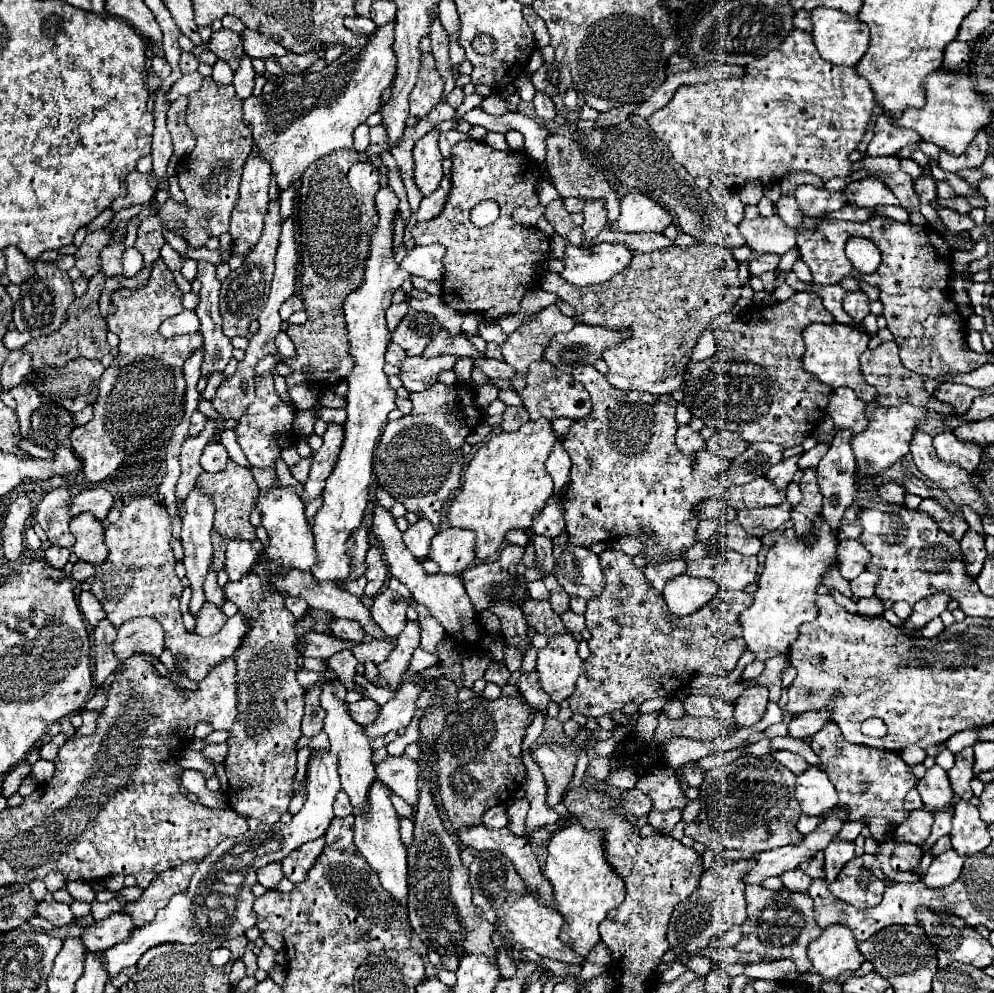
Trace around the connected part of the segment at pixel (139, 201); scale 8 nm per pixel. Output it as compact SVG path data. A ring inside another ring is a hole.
M137 171L129 173L127 175L127 195L123 199L115 199L113 203L113 211L121 211L121 209L127 209L127 207L133 207L133 205L145 205L153 199L153 189L147 185L147 175L141 175Z

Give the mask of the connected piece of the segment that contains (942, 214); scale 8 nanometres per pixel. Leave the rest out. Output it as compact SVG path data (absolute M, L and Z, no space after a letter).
M935 201L931 203L931 207L937 211L939 219L943 221L943 225L951 231L951 233L961 233L961 231L969 231L971 227L975 227L975 221L971 219L971 215L963 215L959 211L953 211L951 207L943 207L943 205L937 205Z

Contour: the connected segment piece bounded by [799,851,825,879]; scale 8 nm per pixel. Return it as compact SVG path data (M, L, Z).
M819 851L817 855L813 855L813 857L809 857L805 863L801 863L801 867L799 867L803 873L807 873L811 879L815 879L815 877L825 877L825 873L823 873L823 851Z

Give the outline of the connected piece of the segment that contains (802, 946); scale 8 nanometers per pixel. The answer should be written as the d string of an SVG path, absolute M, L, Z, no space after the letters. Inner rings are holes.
M779 891L777 897L745 897L747 899L747 921L741 941L735 945L737 951L757 953L769 961L791 959L799 973L807 973L811 963L807 959L807 945L821 935L813 919L813 899L807 893Z

